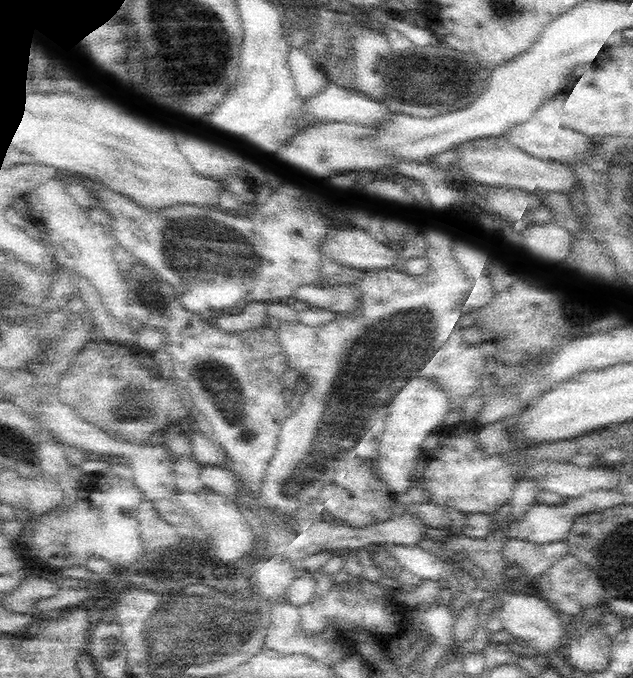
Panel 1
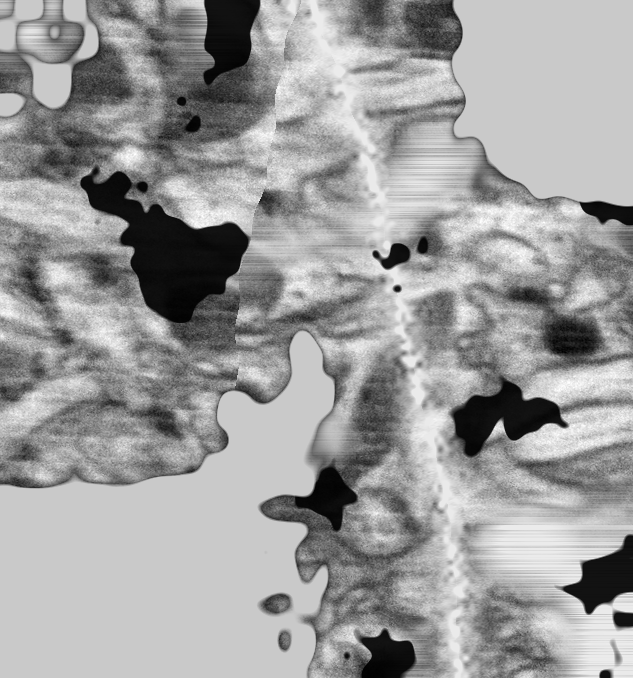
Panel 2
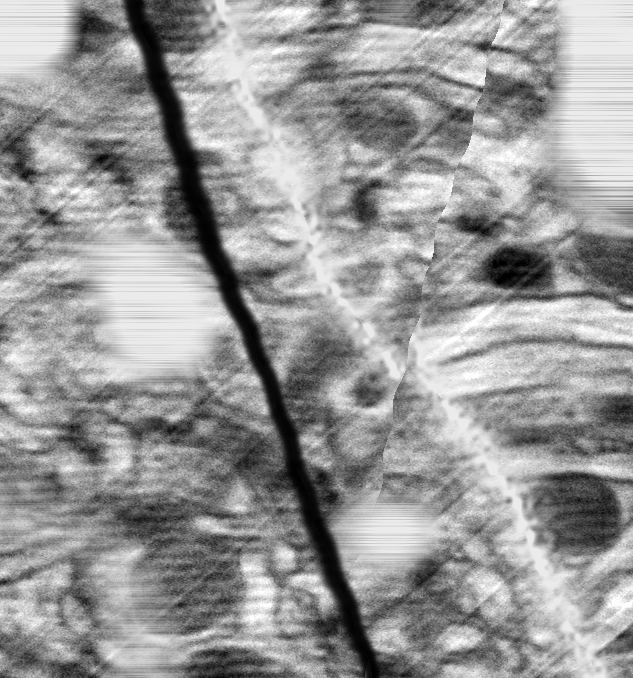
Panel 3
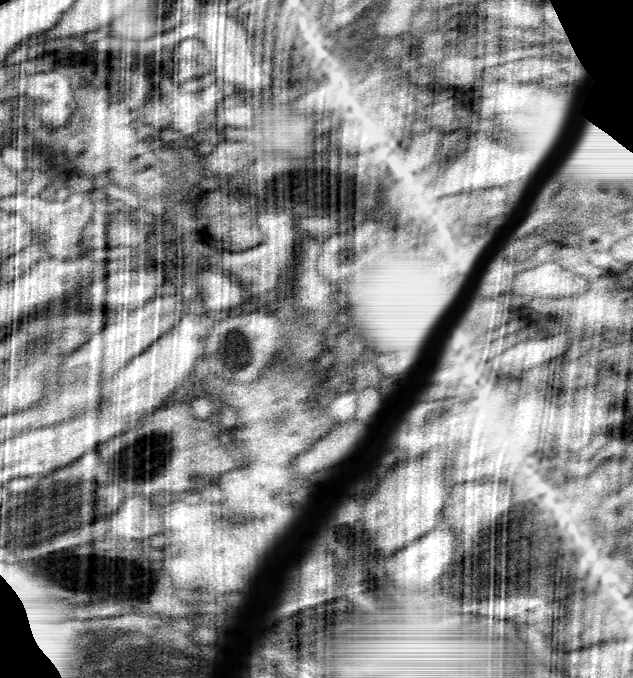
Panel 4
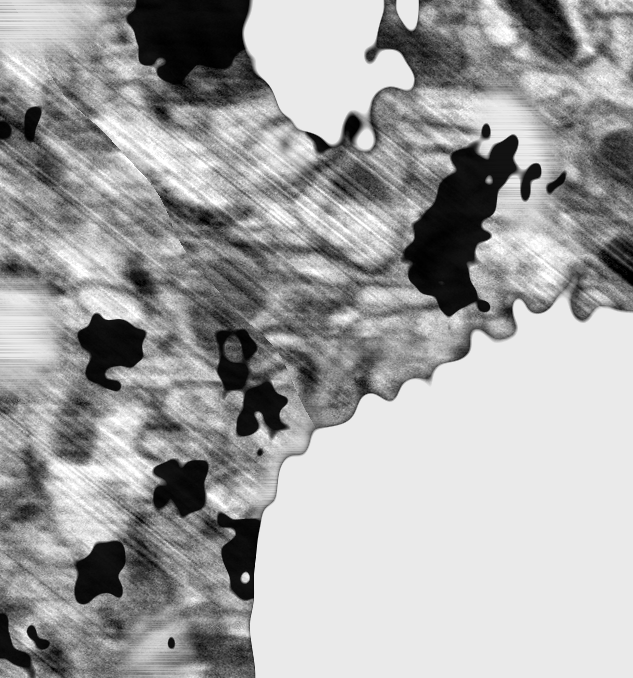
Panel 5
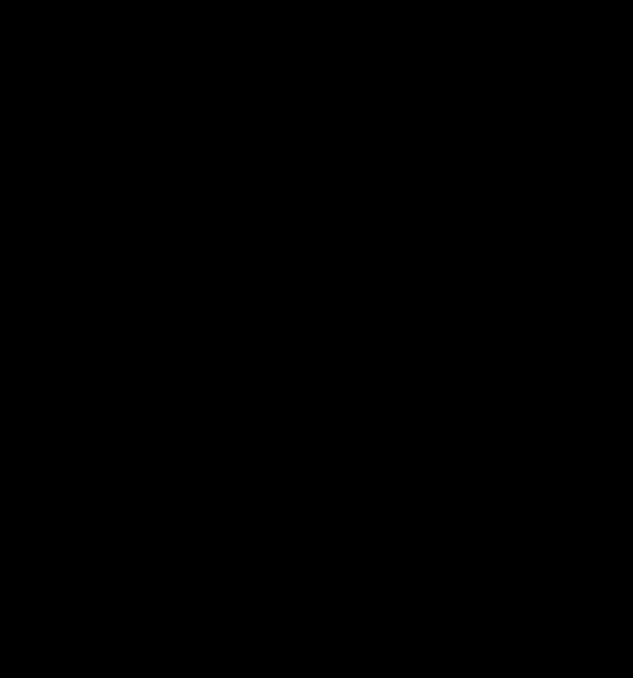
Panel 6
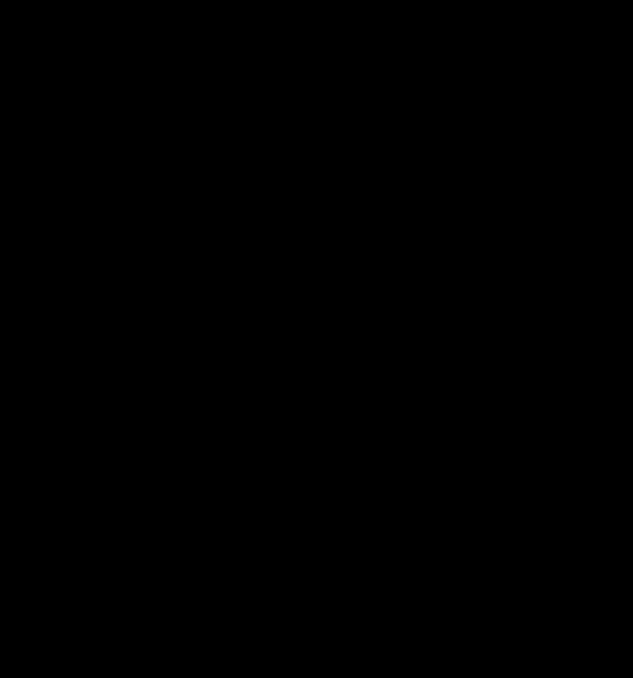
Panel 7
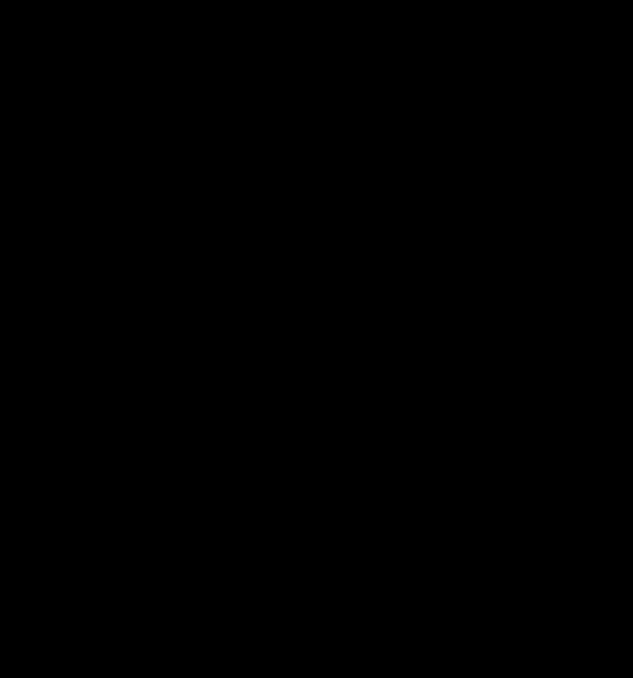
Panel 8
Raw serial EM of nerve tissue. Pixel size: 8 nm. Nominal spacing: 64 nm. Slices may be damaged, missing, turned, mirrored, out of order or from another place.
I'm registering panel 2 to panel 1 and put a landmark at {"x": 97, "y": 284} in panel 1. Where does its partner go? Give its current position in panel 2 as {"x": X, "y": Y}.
{"x": 110, "y": 353}

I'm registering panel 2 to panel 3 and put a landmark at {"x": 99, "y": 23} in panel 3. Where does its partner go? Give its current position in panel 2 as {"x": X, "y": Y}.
{"x": 92, "y": 137}

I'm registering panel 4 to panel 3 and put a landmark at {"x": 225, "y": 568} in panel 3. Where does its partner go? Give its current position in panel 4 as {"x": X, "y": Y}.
{"x": 279, "y": 67}

